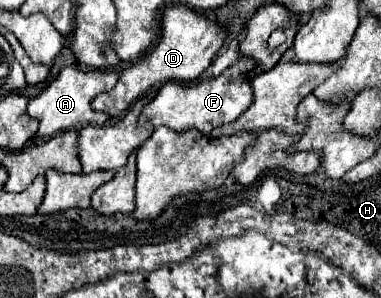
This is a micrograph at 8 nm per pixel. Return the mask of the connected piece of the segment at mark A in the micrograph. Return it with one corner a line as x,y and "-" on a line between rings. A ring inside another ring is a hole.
64,67
58,77
38,95
30,101
28,105
28,113
30,117
40,119
40,129
38,129
38,137
52,137
56,131
68,131
72,127
78,125
88,125
88,123
98,123
104,125
110,115
102,113
102,111
94,111
90,107
90,101
102,93
102,91
110,91
114,89
116,81
118,81
118,71
116,69
94,69
94,71
78,71
74,67

